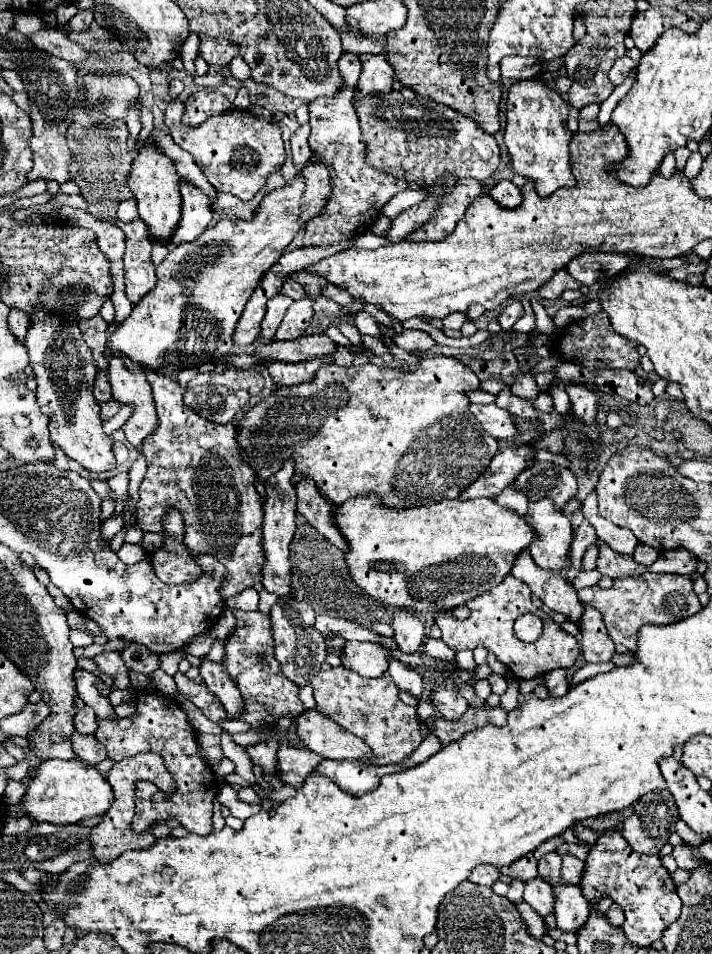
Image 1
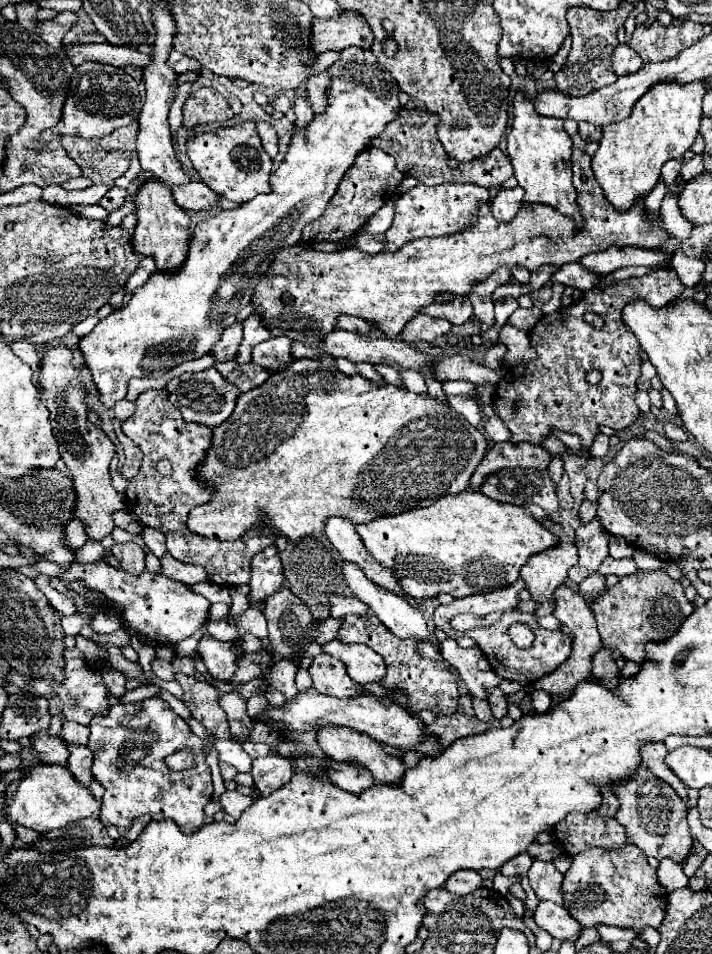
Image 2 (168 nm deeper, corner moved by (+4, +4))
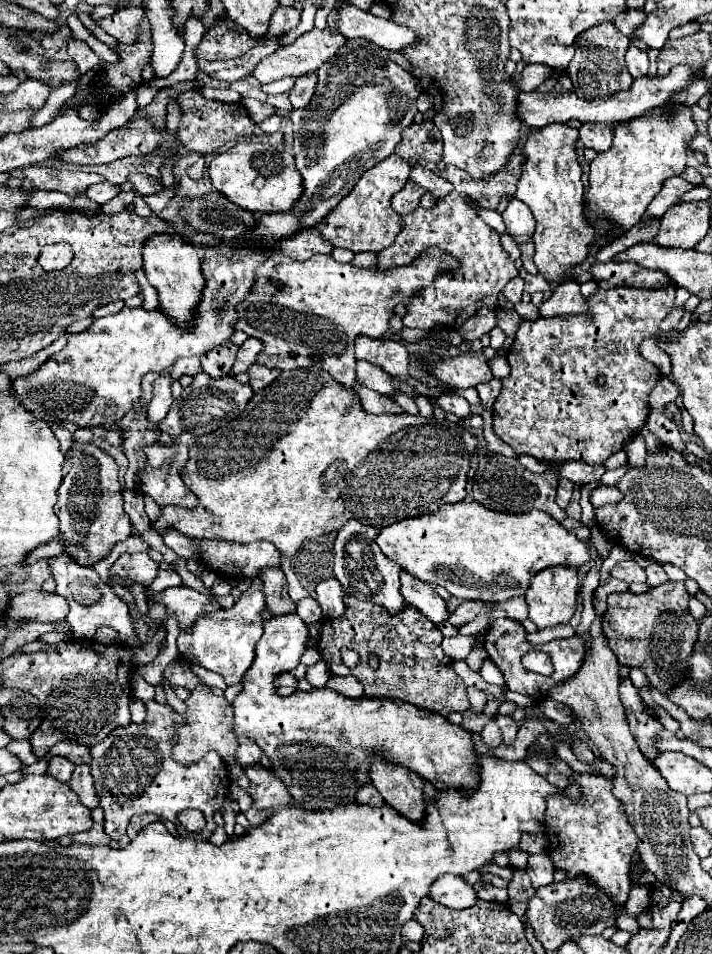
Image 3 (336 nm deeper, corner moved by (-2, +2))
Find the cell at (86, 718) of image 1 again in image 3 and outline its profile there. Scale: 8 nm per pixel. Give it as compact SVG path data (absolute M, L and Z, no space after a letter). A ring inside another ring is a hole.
M58 742L50 748L50 752L46 754L46 758L52 756L62 756L66 760L70 760L72 764L90 764L90 748L80 746L76 742Z

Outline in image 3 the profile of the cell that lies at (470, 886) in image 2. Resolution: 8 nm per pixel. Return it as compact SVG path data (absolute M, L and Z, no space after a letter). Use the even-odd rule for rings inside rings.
M444 874L442 878L438 878L432 886L430 886L430 894L428 894L434 902L454 908L454 910L462 910L468 908L476 902L476 890L464 882L462 876L458 874Z

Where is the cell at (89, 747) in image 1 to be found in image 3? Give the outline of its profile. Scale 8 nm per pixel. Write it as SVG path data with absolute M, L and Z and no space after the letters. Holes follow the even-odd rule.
M86 764L74 768L68 786L80 796L80 802L82 802L84 806L88 806L90 810L94 810L94 808L98 806L98 796L96 796L96 792L94 792L94 784L92 784L92 776L90 776L90 768L88 768Z

